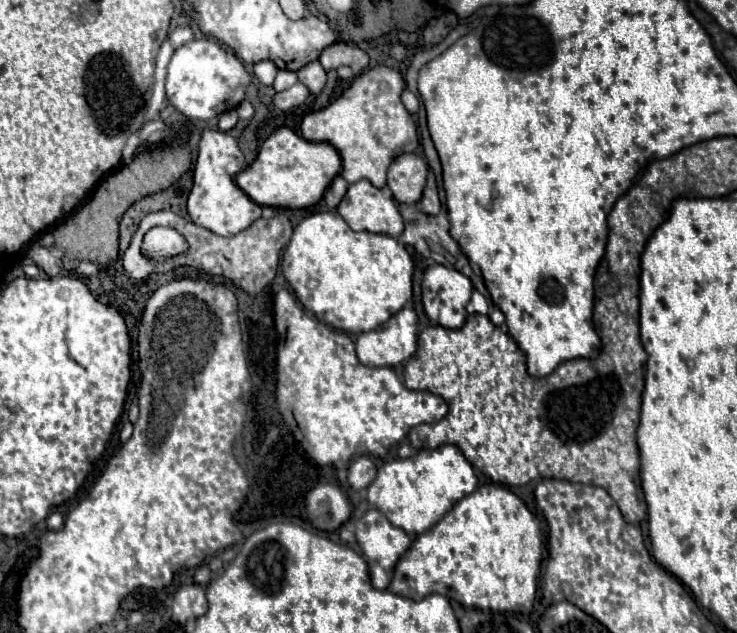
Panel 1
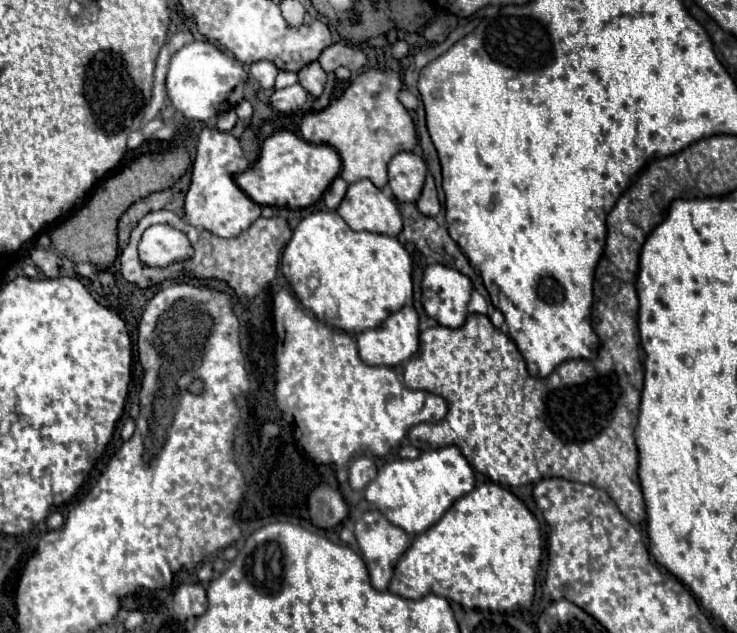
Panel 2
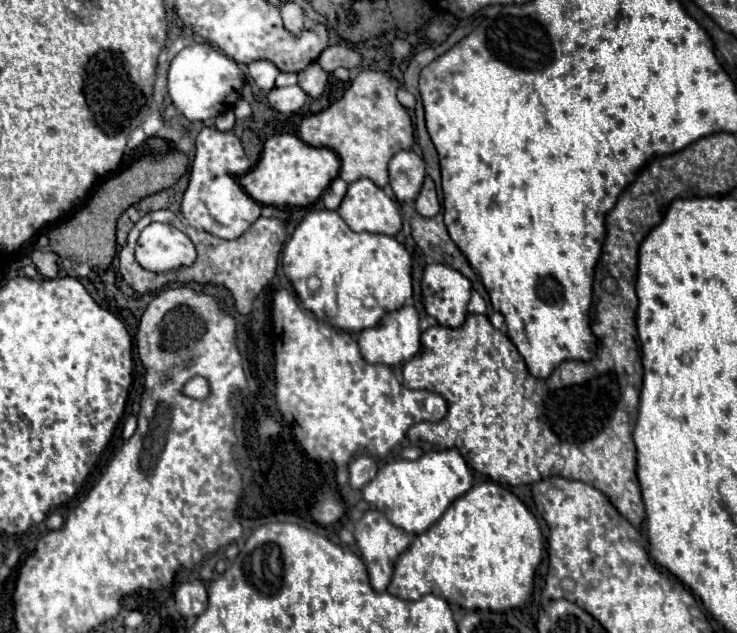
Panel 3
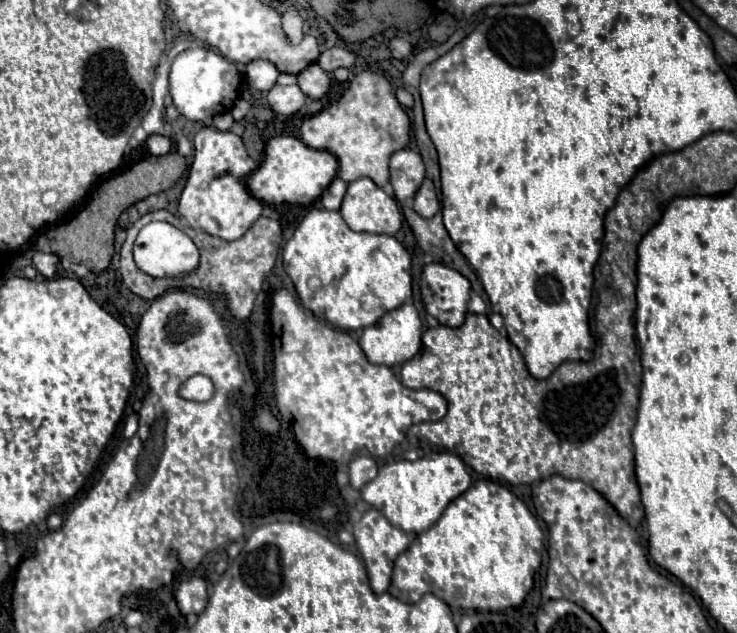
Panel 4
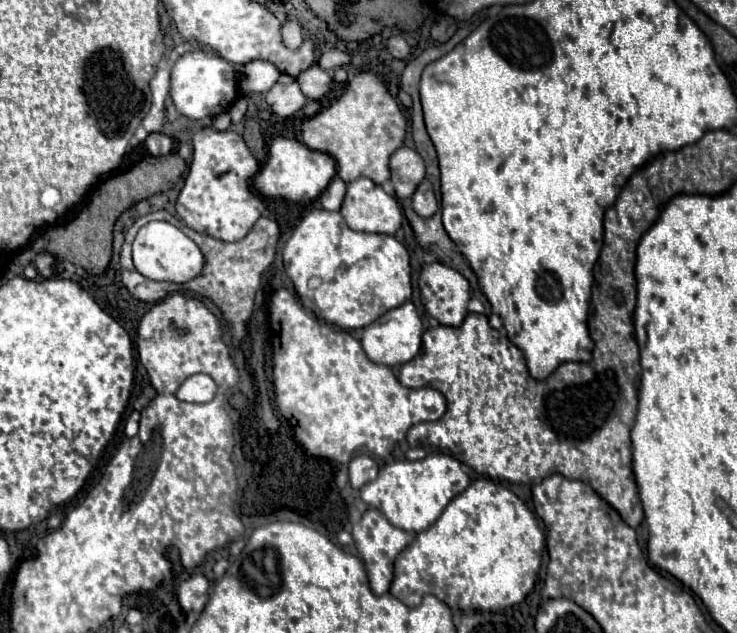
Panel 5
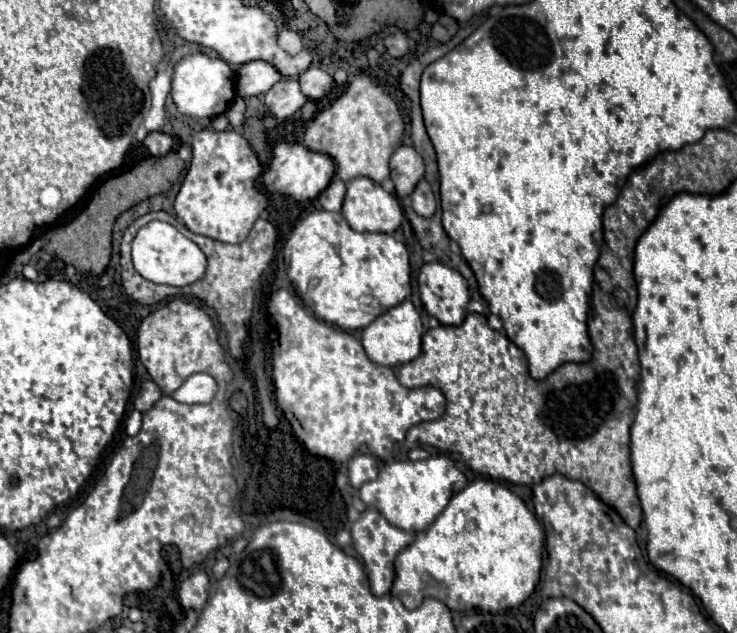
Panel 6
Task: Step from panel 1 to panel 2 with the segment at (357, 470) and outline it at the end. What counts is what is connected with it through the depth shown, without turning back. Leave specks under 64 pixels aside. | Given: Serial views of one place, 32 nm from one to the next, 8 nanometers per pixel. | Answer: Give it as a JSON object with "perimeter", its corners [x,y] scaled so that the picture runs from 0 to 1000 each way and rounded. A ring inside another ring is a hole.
{"perimeter":[[[486,720],[475,733],[475,752],[472,761],[480,774],[491,774],[499,761],[510,755],[510,733],[499,720]]]}

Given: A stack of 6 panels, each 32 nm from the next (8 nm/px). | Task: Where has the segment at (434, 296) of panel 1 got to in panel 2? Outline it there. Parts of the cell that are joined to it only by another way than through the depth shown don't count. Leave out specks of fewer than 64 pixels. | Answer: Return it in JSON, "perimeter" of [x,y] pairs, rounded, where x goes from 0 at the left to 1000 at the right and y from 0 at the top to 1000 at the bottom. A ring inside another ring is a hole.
{"perimeter":[[[586,417],[573,439],[573,480],[583,502],[605,518],[624,518],[632,506],[640,445],[616,423]]]}

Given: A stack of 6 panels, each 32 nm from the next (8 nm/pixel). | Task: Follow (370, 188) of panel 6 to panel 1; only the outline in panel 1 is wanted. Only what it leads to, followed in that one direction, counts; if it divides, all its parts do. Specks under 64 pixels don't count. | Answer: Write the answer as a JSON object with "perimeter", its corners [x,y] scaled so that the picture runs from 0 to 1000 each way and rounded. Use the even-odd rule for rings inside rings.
{"perimeter":[[[488,284],[472,294],[469,310],[459,322],[459,338],[478,363],[526,370],[535,376],[548,363],[537,319],[524,313],[518,300],[505,294],[499,284]]]}

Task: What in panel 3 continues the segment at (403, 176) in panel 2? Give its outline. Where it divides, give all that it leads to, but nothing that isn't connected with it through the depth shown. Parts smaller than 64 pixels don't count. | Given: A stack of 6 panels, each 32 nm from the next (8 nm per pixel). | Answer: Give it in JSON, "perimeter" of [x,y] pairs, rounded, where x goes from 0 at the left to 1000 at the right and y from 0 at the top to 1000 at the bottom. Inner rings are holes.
{"perimeter":[[[545,237],[532,246],[526,269],[529,294],[540,319],[562,316],[575,288],[575,253],[562,237]]]}

